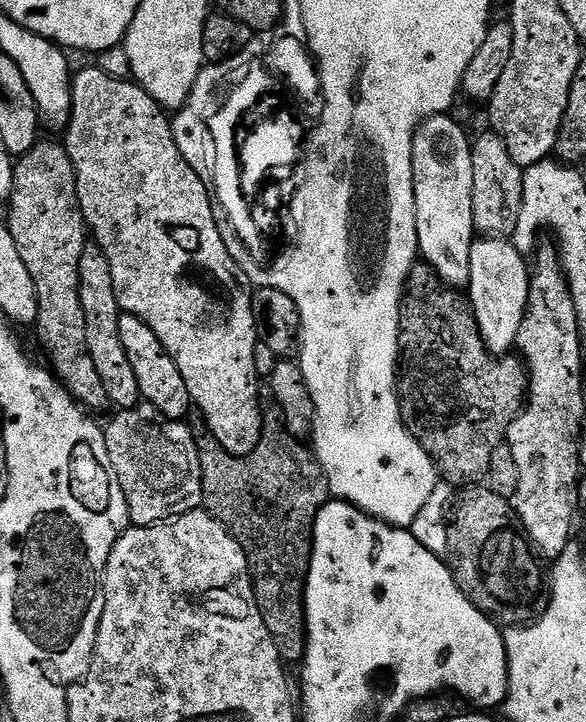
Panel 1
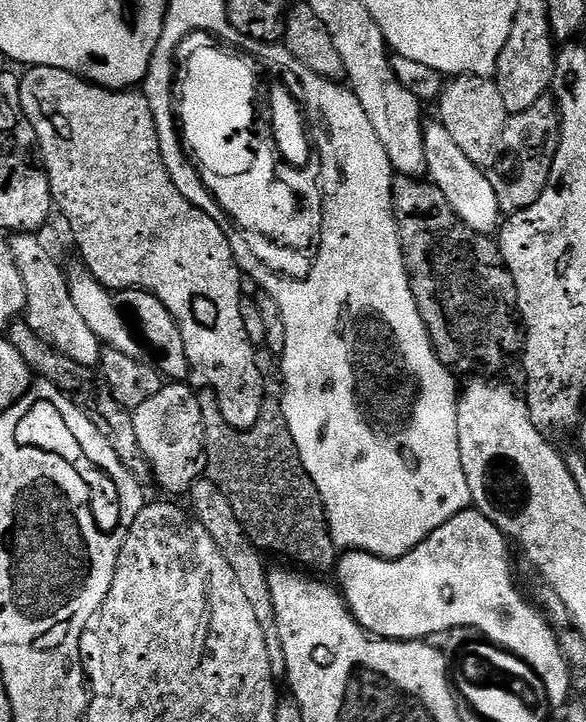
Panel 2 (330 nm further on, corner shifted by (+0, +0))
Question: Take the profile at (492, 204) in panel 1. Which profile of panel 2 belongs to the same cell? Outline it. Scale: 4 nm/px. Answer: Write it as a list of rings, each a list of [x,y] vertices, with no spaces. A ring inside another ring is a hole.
[[[457,76],[449,79],[440,94],[438,107],[439,123],[450,130],[450,138],[454,138],[454,143],[462,150],[462,154],[466,154],[470,162],[483,165],[491,157],[510,115],[502,103],[502,94],[498,94],[495,79],[487,76]]]

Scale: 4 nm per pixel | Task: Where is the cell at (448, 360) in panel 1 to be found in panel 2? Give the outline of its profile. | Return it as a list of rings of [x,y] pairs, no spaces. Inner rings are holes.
[[[397,175],[391,188],[392,209],[400,230],[400,248],[404,252],[404,268],[422,314],[436,357],[453,373],[496,374],[504,364],[504,356],[517,351],[522,340],[518,309],[514,303],[514,278],[500,257],[500,245],[491,235],[475,232],[454,214],[454,210],[436,184],[417,177]]]

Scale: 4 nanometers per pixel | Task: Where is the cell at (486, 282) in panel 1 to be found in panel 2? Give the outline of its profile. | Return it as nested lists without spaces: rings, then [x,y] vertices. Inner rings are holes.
[[[439,122],[425,123],[424,149],[427,179],[436,184],[438,190],[442,190],[454,214],[458,214],[458,218],[462,218],[462,222],[475,232],[495,233],[501,223],[502,213],[494,194],[494,186],[490,186],[488,181],[487,171],[481,165],[470,162],[466,154],[462,154],[462,150],[454,143],[454,138],[450,138],[450,130],[446,130],[446,126]]]

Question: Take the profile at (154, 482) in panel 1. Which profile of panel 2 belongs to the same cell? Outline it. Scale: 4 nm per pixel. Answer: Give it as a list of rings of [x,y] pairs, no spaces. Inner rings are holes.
[[[168,382],[142,406],[138,406],[132,412],[134,422],[134,434],[138,434],[138,446],[142,446],[142,454],[147,458],[152,468],[155,483],[160,483],[168,492],[191,493],[197,480],[205,475],[208,466],[208,455],[204,449],[204,434],[206,431],[206,413],[200,406],[200,397],[194,391],[188,389],[184,382]]]

